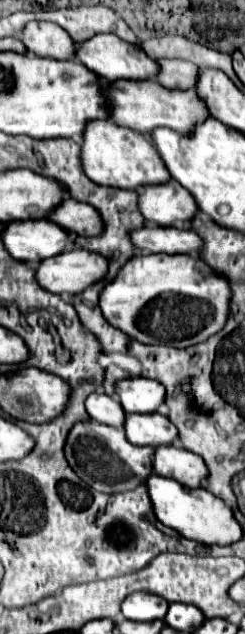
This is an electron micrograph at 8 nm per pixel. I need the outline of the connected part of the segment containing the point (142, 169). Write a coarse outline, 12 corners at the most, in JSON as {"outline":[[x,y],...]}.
{"outline":[[109,119],[87,123],[93,183],[139,189],[171,179],[153,143]]}

